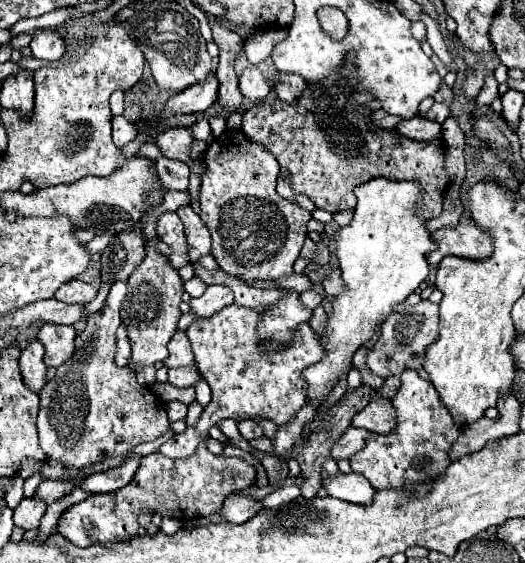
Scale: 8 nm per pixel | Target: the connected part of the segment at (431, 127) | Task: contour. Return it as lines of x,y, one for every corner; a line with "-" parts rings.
412,118
412,120
402,120
394,130
398,130
402,136
410,138
410,140
432,140
432,138
440,138
440,132
442,132
442,126
436,124
436,122
430,122
426,118

